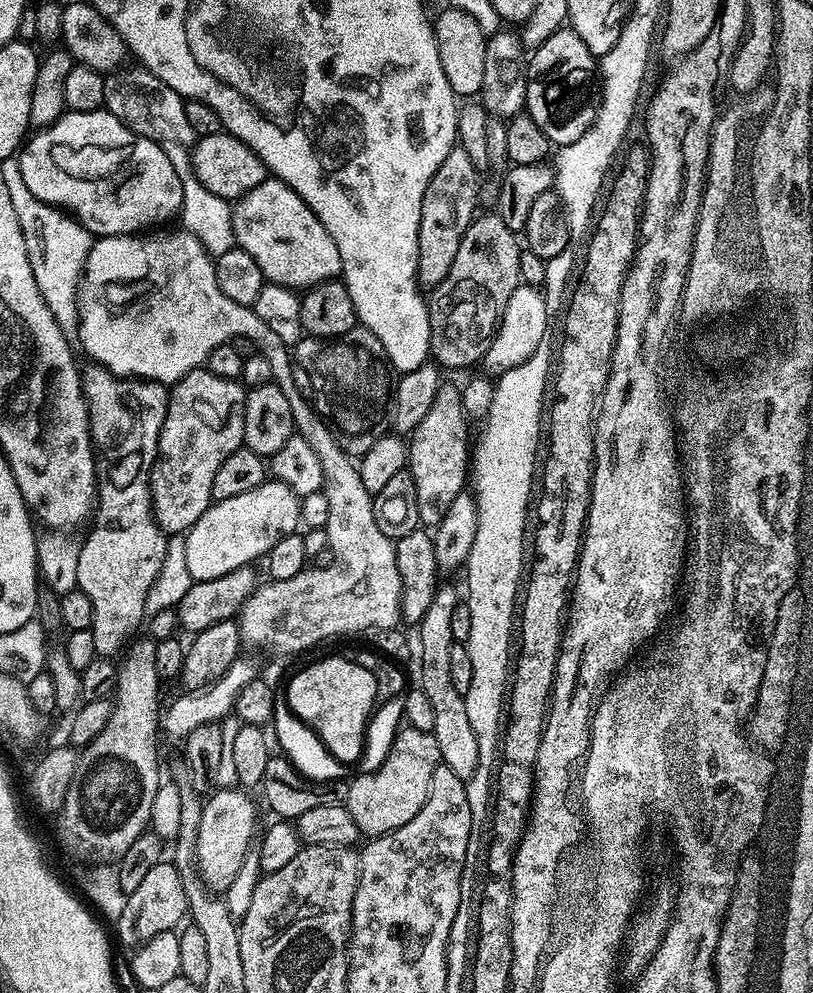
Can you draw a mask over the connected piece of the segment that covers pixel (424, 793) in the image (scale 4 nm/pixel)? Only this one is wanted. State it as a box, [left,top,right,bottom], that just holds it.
[343,727,441,838]

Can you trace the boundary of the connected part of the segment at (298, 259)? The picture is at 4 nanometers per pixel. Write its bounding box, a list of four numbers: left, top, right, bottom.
[232,178,341,290]

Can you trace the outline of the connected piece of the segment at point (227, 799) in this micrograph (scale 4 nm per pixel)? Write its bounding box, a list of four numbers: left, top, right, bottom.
[195,786,256,894]

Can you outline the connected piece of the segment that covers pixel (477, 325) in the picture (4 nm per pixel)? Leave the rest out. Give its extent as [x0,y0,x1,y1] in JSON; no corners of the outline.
[427,214,522,369]

